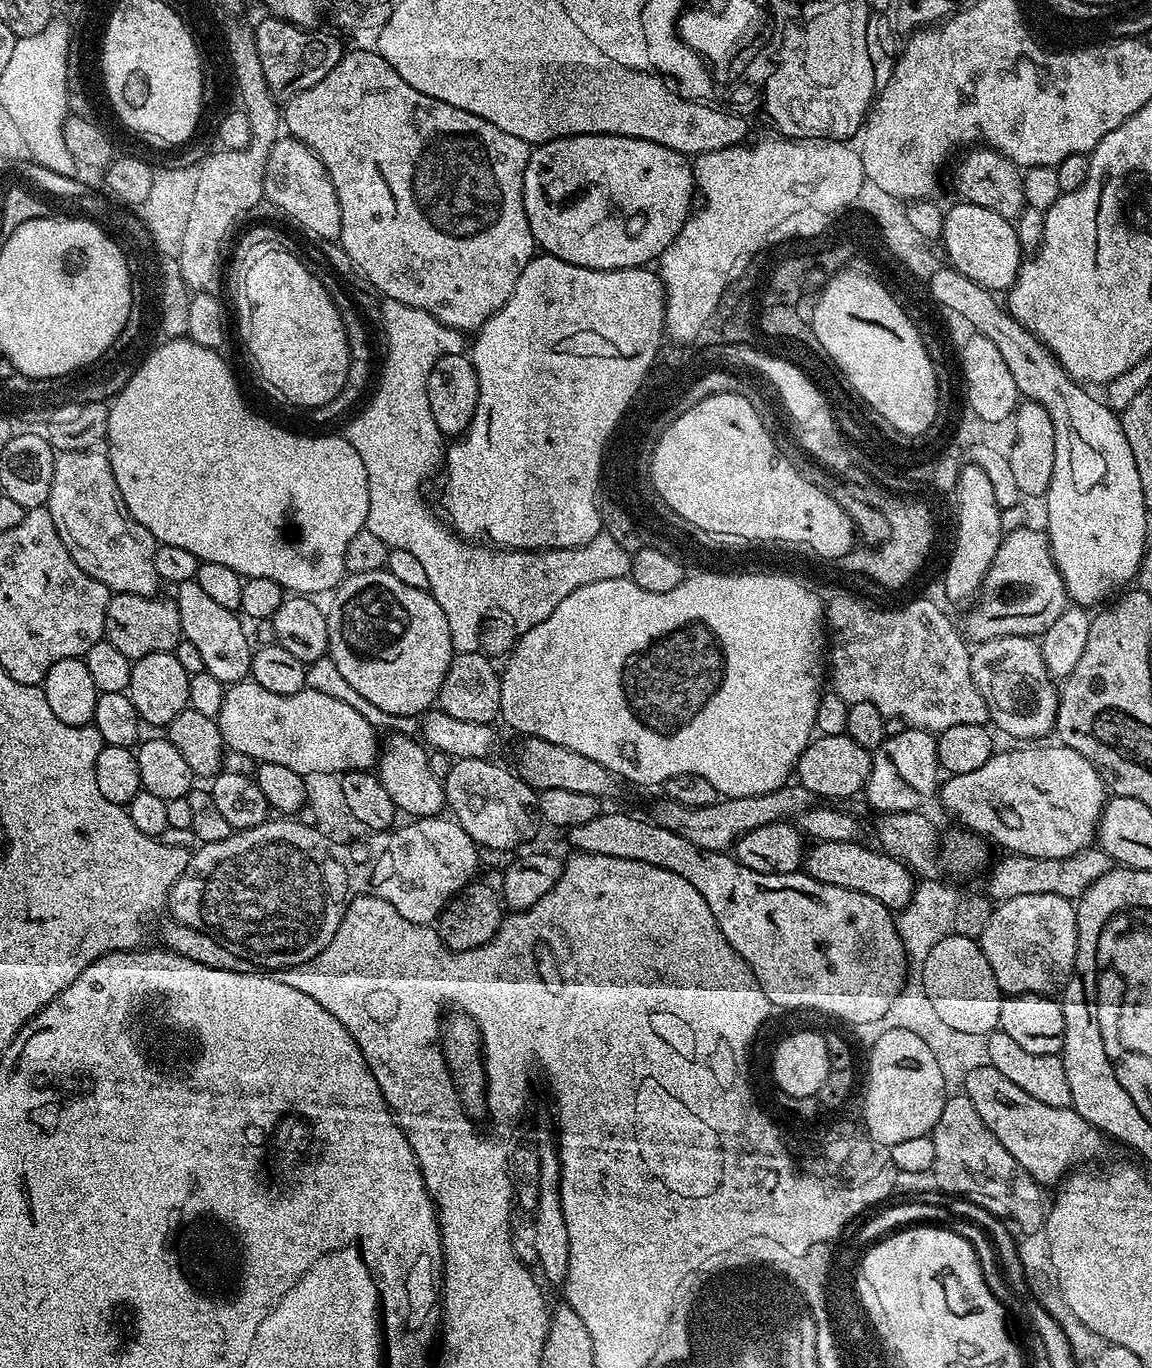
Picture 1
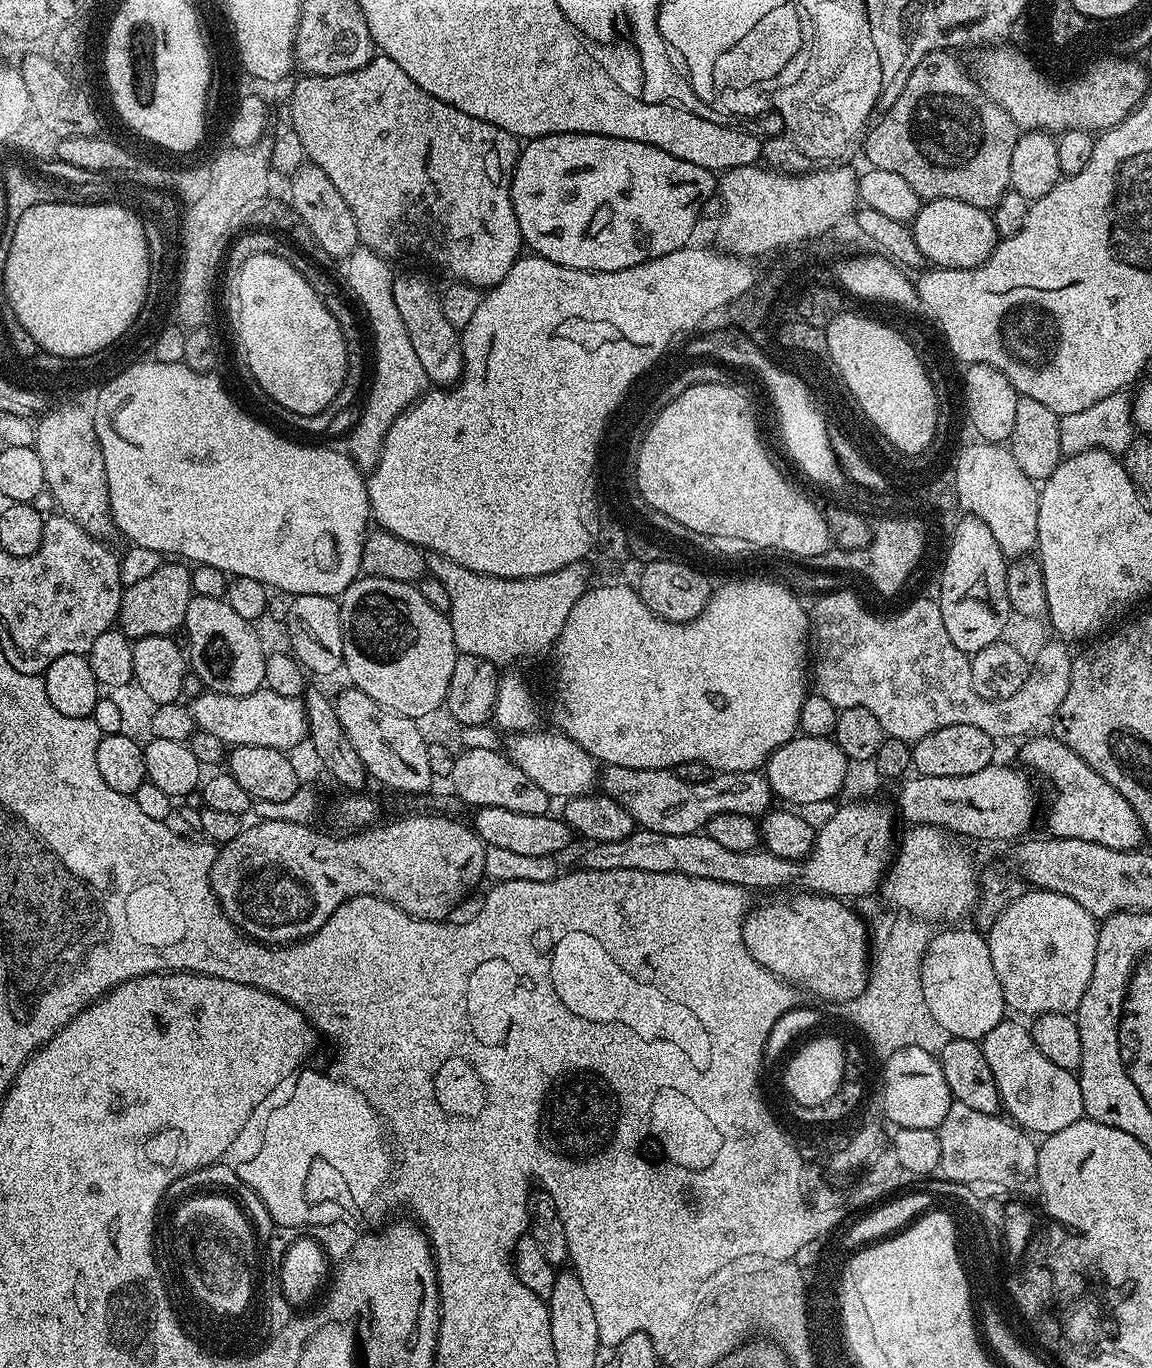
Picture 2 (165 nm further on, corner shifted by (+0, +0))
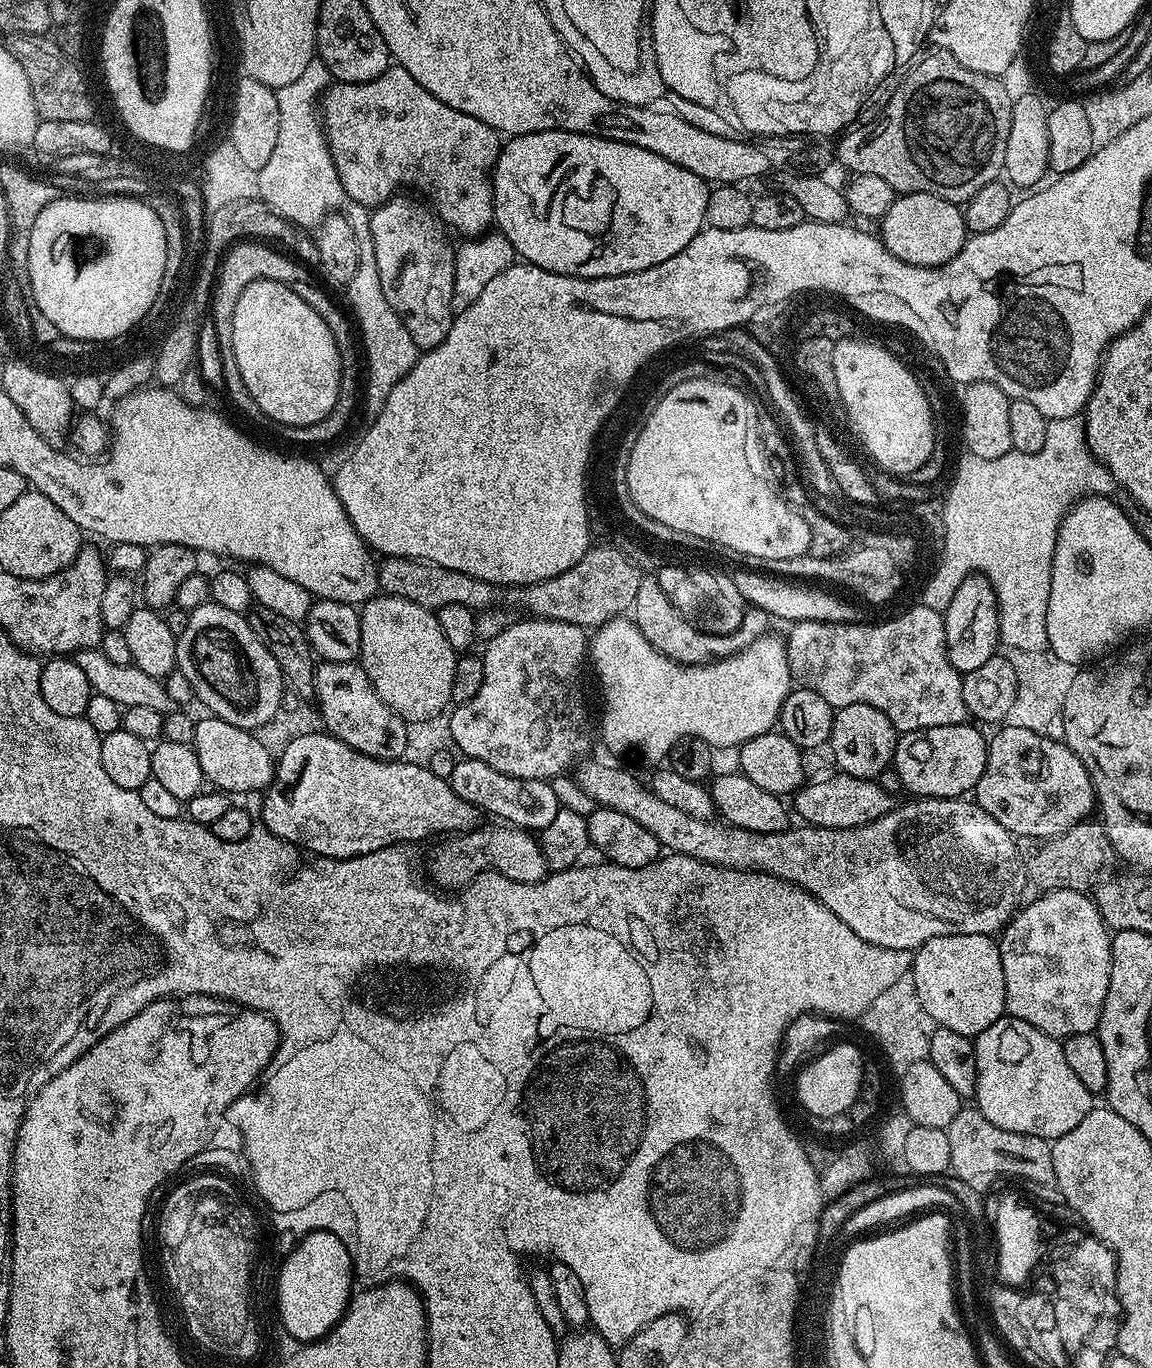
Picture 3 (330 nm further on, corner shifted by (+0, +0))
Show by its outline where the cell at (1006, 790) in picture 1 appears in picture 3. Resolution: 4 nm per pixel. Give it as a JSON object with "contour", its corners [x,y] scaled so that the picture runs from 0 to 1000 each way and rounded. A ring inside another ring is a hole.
{"contour":[[[725,566],[716,570],[699,572],[690,580],[689,594],[695,596],[699,603],[706,605],[744,605],[766,598],[776,590],[775,580],[770,579],[760,569],[749,570],[747,567]]]}

